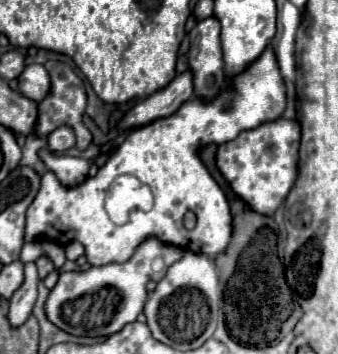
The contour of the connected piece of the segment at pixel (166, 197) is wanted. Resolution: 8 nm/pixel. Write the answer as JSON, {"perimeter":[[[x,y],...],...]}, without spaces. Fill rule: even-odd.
{"perimeter":[[[269,47],[211,103],[189,99],[179,107],[177,113],[131,131],[125,141],[109,153],[107,163],[99,169],[95,177],[89,177],[75,187],[65,187],[51,171],[47,171],[41,177],[41,189],[35,201],[27,209],[25,241],[51,239],[59,245],[79,241],[85,247],[85,255],[91,265],[123,263],[133,255],[137,245],[151,235],[185,251],[203,255],[221,253],[231,239],[231,211],[225,193],[209,175],[199,157],[199,151],[211,143],[227,143],[235,139],[243,129],[253,129],[265,121],[275,121],[277,117],[281,117],[283,109],[285,85],[273,49]],[[119,175],[139,177],[143,183],[149,185],[151,193],[155,195],[153,209],[133,211],[131,221],[127,221],[125,225],[115,225],[103,207],[105,191]],[[187,211],[193,211],[197,215],[197,227],[193,231],[185,229],[183,225],[183,215]]]}

